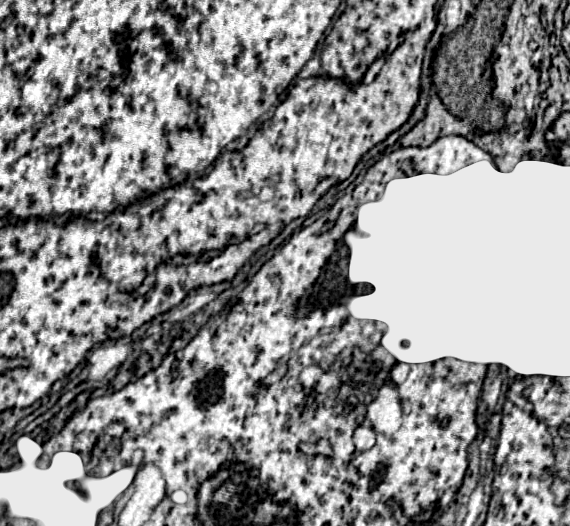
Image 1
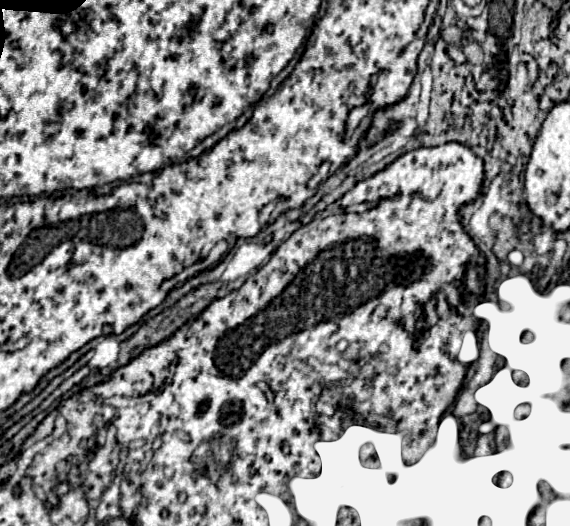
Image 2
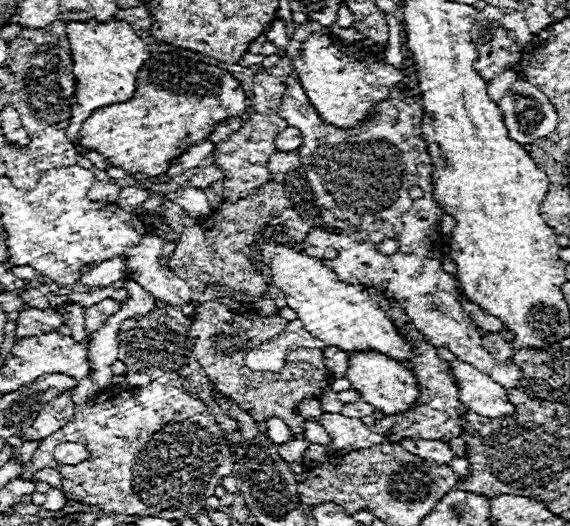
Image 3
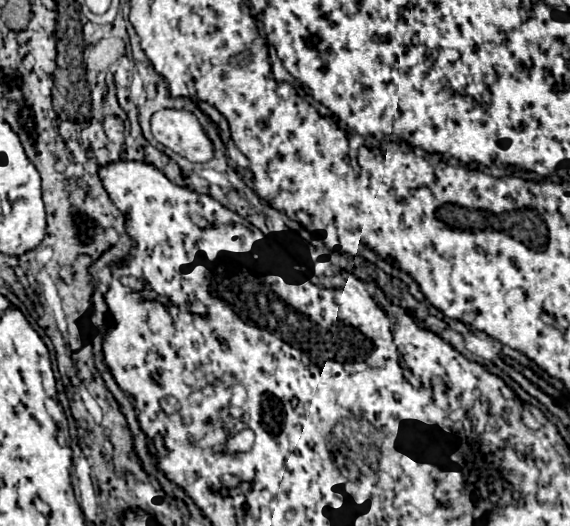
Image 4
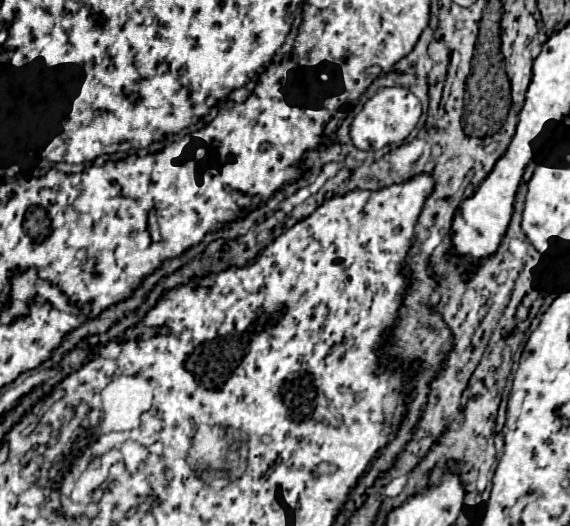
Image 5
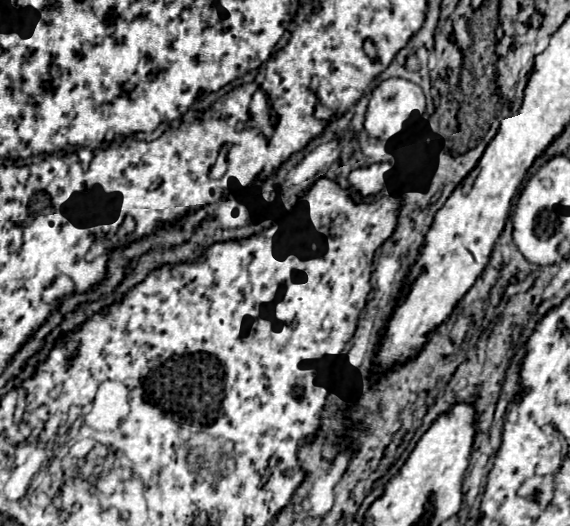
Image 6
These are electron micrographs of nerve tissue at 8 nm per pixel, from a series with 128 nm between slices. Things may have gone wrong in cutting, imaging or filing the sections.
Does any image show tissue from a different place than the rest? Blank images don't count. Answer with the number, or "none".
3

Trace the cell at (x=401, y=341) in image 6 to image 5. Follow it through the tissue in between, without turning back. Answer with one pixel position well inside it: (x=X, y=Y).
(x=567, y=57)

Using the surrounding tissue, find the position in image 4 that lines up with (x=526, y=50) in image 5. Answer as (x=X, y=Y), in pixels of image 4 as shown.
(x=41, y=59)

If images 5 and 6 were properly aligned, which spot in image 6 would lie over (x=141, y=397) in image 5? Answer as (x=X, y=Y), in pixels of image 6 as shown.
(x=131, y=399)

